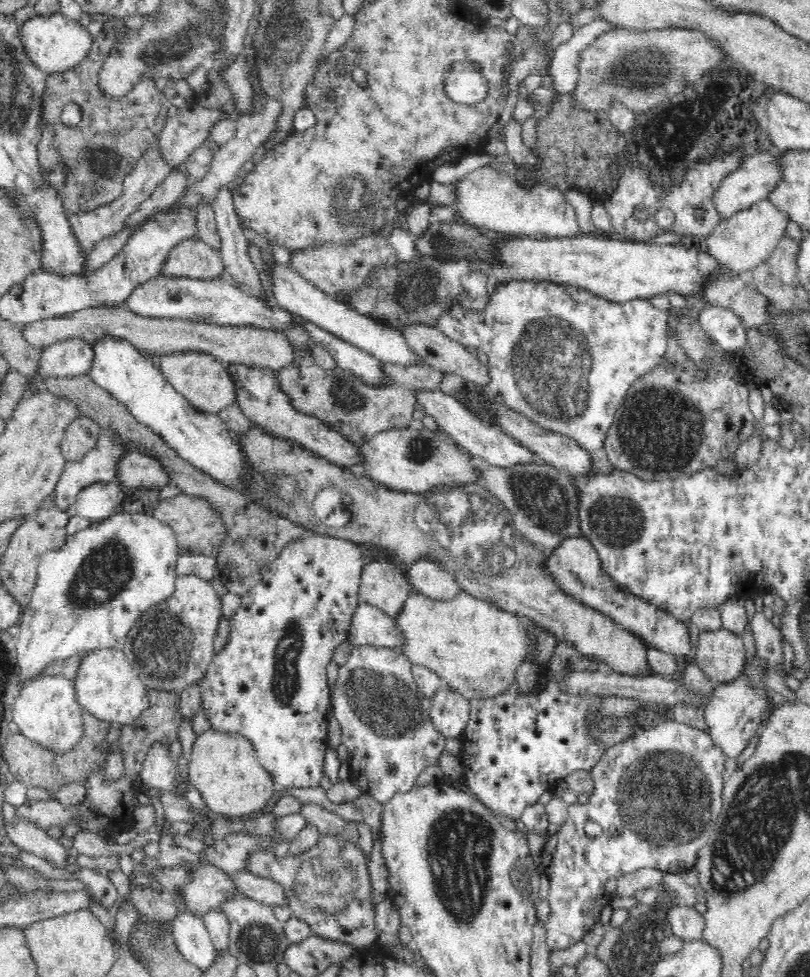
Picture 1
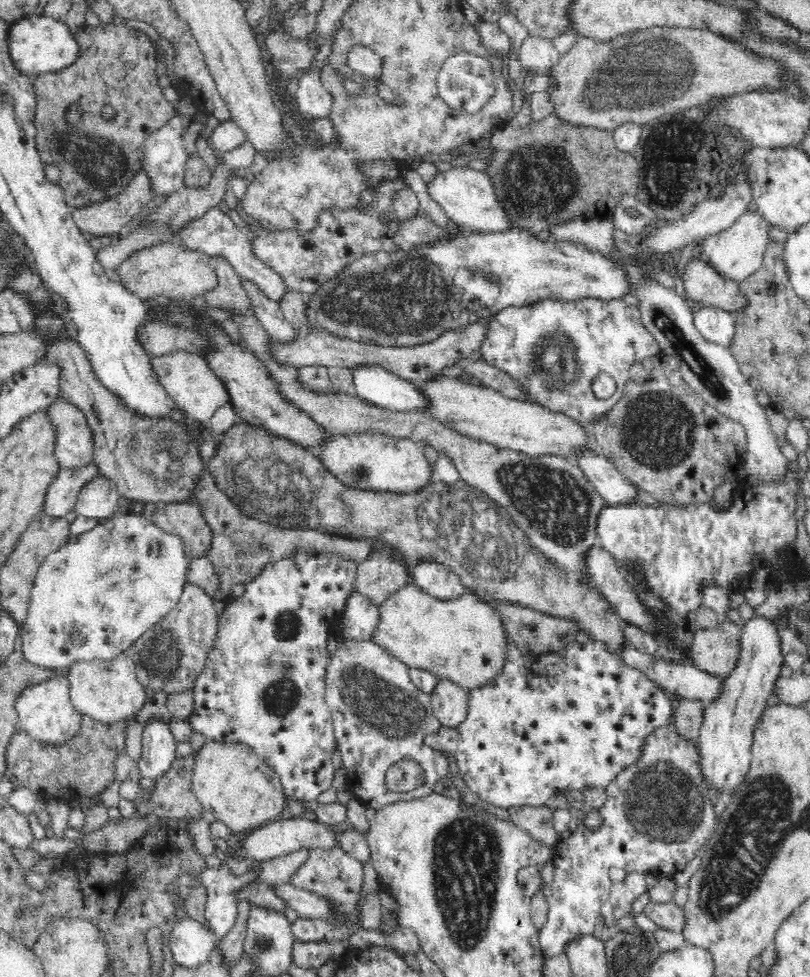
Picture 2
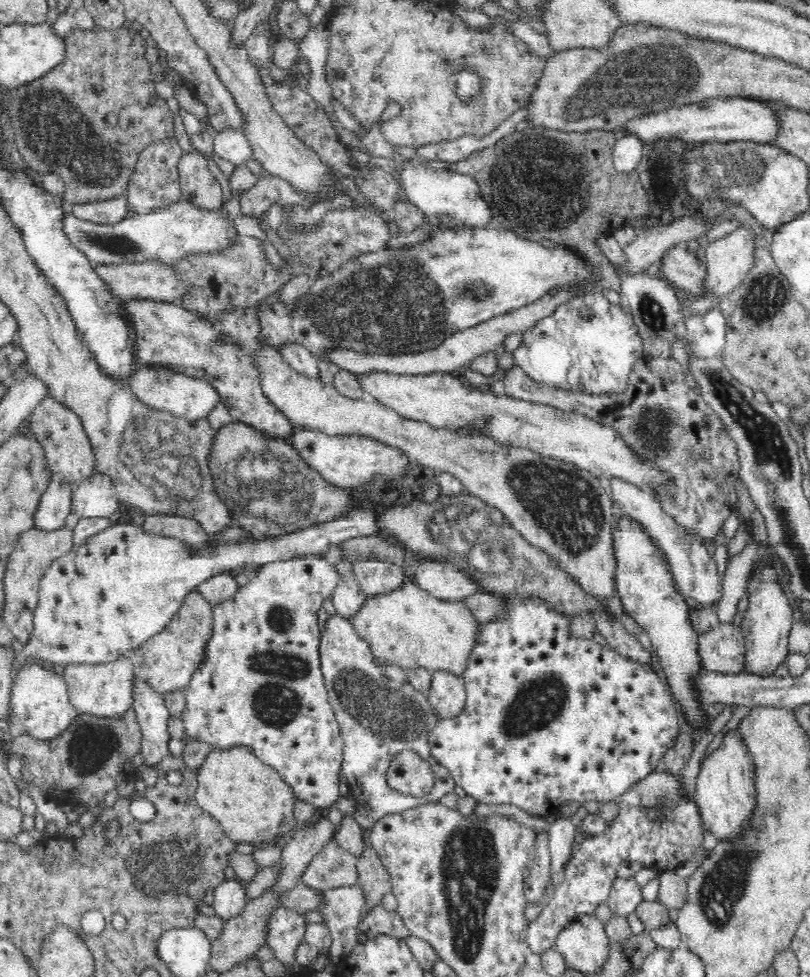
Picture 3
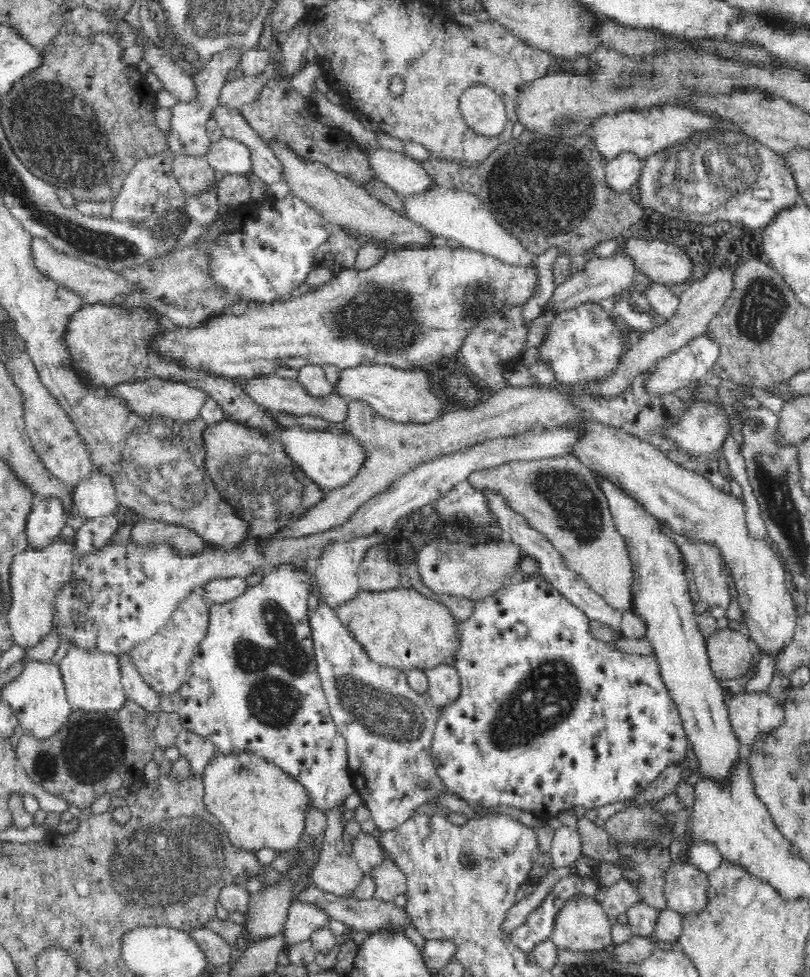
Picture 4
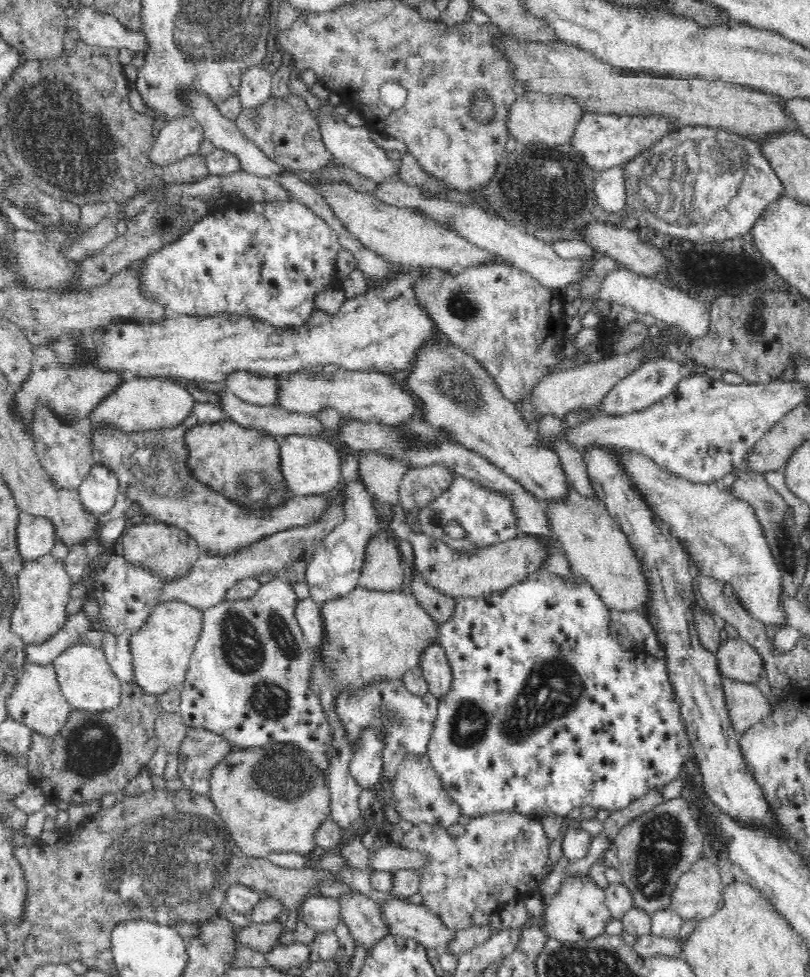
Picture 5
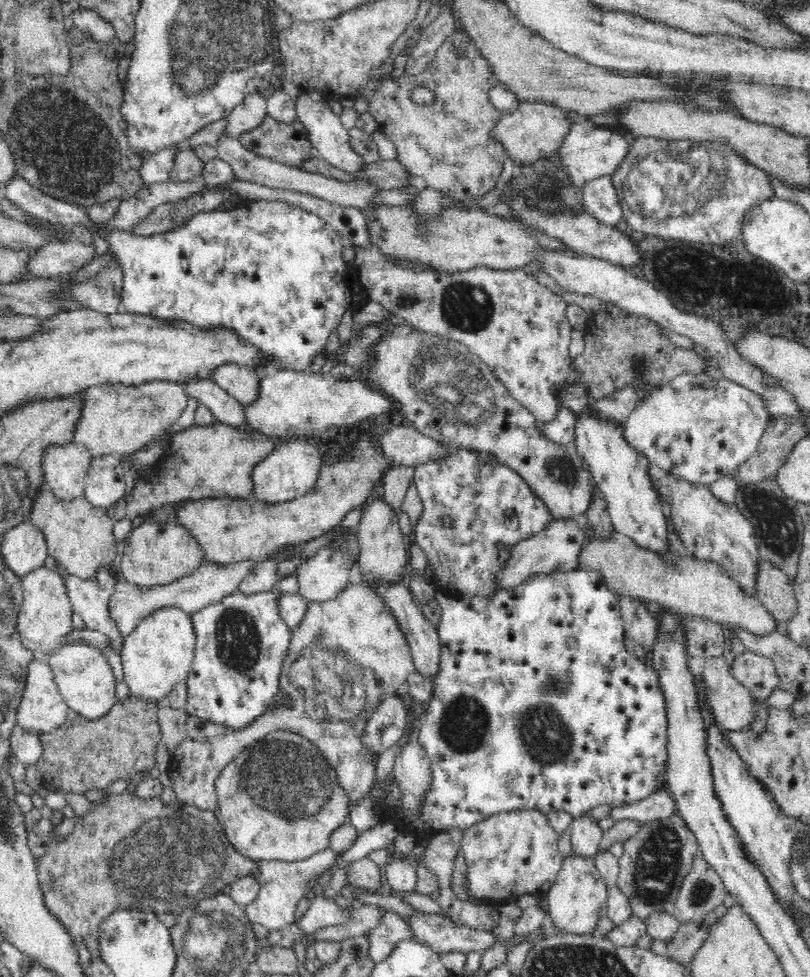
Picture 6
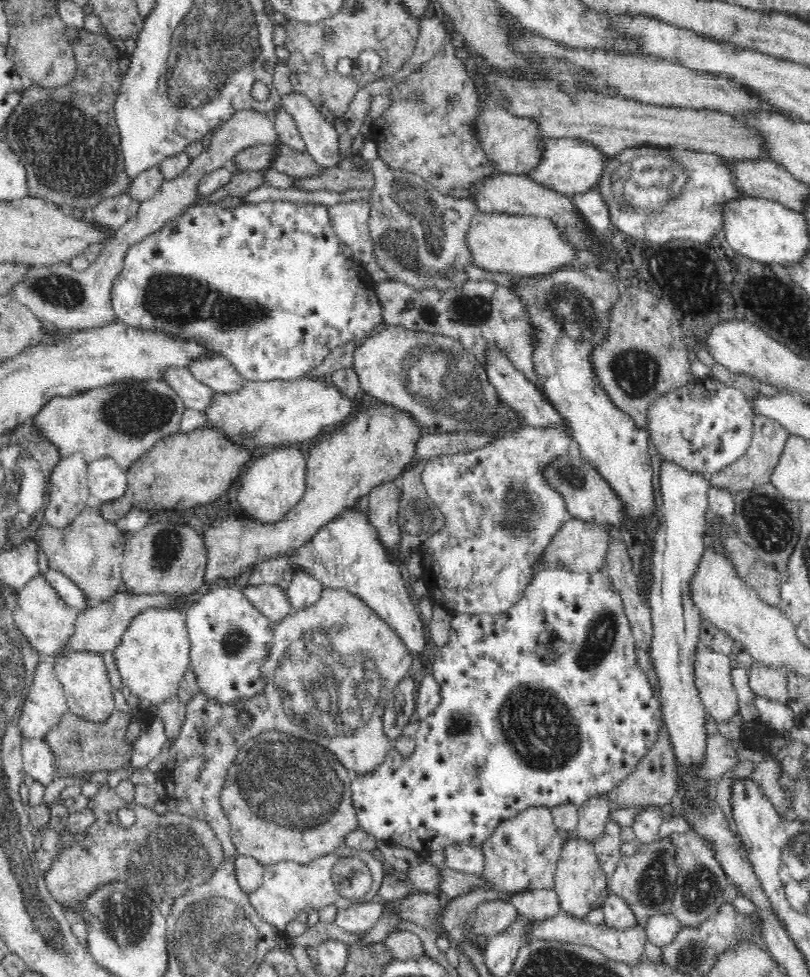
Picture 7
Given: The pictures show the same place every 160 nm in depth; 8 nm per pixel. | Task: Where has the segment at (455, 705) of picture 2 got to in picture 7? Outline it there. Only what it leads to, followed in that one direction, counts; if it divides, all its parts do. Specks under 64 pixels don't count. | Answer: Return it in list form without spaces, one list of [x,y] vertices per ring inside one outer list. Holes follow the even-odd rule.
[[[358,506],[322,526],[312,540],[298,548],[293,556],[298,566],[306,567],[324,583],[324,588],[346,589],[358,595],[395,630],[413,656],[418,660],[424,658],[424,652],[428,650],[428,636],[406,589],[407,577],[402,566],[390,560],[373,527],[367,523],[366,513]]]

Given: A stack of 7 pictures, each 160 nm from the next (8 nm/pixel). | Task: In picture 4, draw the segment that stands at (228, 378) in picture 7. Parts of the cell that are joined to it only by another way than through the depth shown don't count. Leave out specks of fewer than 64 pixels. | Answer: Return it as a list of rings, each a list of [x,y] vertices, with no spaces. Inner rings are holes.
[[[277,374],[248,379],[248,382],[244,384],[244,388],[256,403],[261,404],[270,411],[280,412],[281,414],[293,416],[293,418],[311,416],[328,424],[345,424],[346,418],[348,418],[348,400],[344,399],[335,388],[325,395],[314,396],[306,391],[300,381],[280,377]]]

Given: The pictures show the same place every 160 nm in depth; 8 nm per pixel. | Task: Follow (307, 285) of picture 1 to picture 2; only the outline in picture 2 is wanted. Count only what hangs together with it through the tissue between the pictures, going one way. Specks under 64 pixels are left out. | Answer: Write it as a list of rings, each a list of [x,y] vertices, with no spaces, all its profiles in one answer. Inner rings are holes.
[[[218,207],[210,209],[201,220],[189,225],[179,235],[179,238],[189,248],[202,250],[212,258],[218,253],[224,255],[230,261],[230,264],[234,266],[238,276],[252,280],[260,287],[260,290],[264,291],[270,299],[276,302],[280,303],[280,300],[284,300],[284,296],[290,292],[290,287],[287,286],[284,276],[279,274],[272,266],[269,266],[265,260],[262,260],[262,257],[258,257],[246,233],[240,232],[228,214]]]

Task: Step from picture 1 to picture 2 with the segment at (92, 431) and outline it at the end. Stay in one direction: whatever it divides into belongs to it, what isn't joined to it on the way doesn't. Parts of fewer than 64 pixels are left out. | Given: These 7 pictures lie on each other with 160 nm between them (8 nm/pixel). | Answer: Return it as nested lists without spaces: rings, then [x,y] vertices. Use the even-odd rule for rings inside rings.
[[[54,400],[48,407],[50,417],[58,429],[54,455],[60,461],[60,468],[80,468],[93,460],[94,433],[88,424],[86,415],[74,404],[66,400]]]

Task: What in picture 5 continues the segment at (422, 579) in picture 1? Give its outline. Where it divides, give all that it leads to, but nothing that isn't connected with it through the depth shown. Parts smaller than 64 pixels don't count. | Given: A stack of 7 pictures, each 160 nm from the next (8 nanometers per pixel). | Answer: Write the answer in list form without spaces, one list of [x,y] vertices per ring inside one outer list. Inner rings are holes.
[[[397,505],[388,507],[392,514],[389,521],[389,530],[397,537],[406,539],[414,550],[414,566],[426,583],[448,596],[484,597],[494,592],[501,592],[510,585],[522,582],[531,572],[540,568],[545,557],[543,542],[529,536],[516,536],[514,538],[497,542],[485,547],[473,549],[459,549],[436,539],[426,533],[414,532],[406,523],[404,512]]]

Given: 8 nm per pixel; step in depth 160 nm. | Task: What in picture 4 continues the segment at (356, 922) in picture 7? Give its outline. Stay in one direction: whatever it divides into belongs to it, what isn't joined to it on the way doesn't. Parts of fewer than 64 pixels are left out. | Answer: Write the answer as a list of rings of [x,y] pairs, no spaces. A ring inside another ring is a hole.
[[[293,902],[283,920],[283,949],[287,952],[292,946],[308,940],[311,932],[328,926],[328,921],[329,916],[321,908],[305,902]]]

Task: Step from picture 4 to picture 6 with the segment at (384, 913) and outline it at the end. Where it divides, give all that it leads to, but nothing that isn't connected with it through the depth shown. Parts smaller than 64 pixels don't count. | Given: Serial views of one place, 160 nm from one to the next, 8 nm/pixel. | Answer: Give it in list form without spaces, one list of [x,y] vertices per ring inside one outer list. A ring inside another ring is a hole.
[[[416,912],[408,918],[411,936],[439,954],[484,951],[495,943],[492,932],[474,930],[440,913]]]

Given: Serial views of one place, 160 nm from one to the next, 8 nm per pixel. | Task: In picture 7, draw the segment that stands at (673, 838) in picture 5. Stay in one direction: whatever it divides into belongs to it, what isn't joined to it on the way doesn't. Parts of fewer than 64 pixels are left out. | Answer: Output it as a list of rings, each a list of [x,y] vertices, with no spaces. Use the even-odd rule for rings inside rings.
[[[670,835],[666,838],[656,837],[649,843],[640,842],[636,852],[632,855],[624,854],[614,874],[607,878],[610,892],[621,896],[626,904],[629,904],[640,926],[645,927],[651,916],[671,912],[677,878],[680,874],[677,856],[678,847]]]

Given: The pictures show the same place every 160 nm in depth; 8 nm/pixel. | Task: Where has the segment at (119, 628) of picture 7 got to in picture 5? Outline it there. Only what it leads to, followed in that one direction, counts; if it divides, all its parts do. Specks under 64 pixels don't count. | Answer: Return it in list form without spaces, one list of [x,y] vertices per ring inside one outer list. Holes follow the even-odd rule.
[[[342,480],[333,494],[325,497],[325,507],[314,521],[302,526],[293,526],[262,537],[226,557],[211,557],[202,553],[192,568],[182,577],[166,584],[160,602],[183,600],[188,604],[205,609],[224,600],[225,592],[237,581],[245,578],[257,578],[260,574],[271,573],[290,582],[306,584],[306,570],[314,558],[320,542],[340,524],[346,516],[346,496],[349,485]]]

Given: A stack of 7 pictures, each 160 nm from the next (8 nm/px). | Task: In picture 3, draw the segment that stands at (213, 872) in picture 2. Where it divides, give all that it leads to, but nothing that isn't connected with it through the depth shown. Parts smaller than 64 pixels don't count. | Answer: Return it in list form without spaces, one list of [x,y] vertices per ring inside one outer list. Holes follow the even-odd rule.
[[[225,878],[224,882],[214,887],[213,895],[214,912],[224,923],[240,915],[246,905],[243,881],[239,879],[234,881]]]

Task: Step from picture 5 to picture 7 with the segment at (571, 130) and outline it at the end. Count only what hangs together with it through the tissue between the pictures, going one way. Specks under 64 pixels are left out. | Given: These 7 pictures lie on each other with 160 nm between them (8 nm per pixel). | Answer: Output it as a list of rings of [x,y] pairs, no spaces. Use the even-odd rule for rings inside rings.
[[[493,101],[482,102],[482,112],[478,115],[477,137],[482,150],[496,163],[498,172],[528,175],[542,160],[545,151],[545,136],[542,135],[540,121],[532,117],[510,114],[510,111],[498,108]]]

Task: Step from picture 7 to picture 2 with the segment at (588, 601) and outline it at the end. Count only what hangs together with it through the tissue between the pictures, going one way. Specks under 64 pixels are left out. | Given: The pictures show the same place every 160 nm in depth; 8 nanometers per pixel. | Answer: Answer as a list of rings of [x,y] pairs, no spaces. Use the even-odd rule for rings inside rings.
[[[589,640],[587,643],[578,644],[576,641],[568,644],[566,648],[558,652],[550,652],[544,656],[524,656],[514,644],[510,644],[508,652],[508,664],[504,668],[502,675],[491,684],[483,688],[478,688],[468,692],[469,710],[466,721],[456,729],[442,728],[440,726],[438,733],[434,736],[426,736],[425,744],[431,748],[437,749],[445,757],[448,754],[456,759],[457,768],[462,780],[468,786],[470,792],[478,794],[482,800],[490,802],[496,808],[522,808],[522,805],[530,804],[544,805],[548,798],[556,796],[558,792],[584,787],[602,787],[606,788],[607,784],[615,777],[620,769],[628,768],[633,765],[640,756],[640,746],[654,728],[660,728],[664,724],[673,722],[672,702],[669,693],[663,690],[656,683],[651,682],[642,672],[627,665],[620,655],[610,654],[605,649],[602,642]]]

